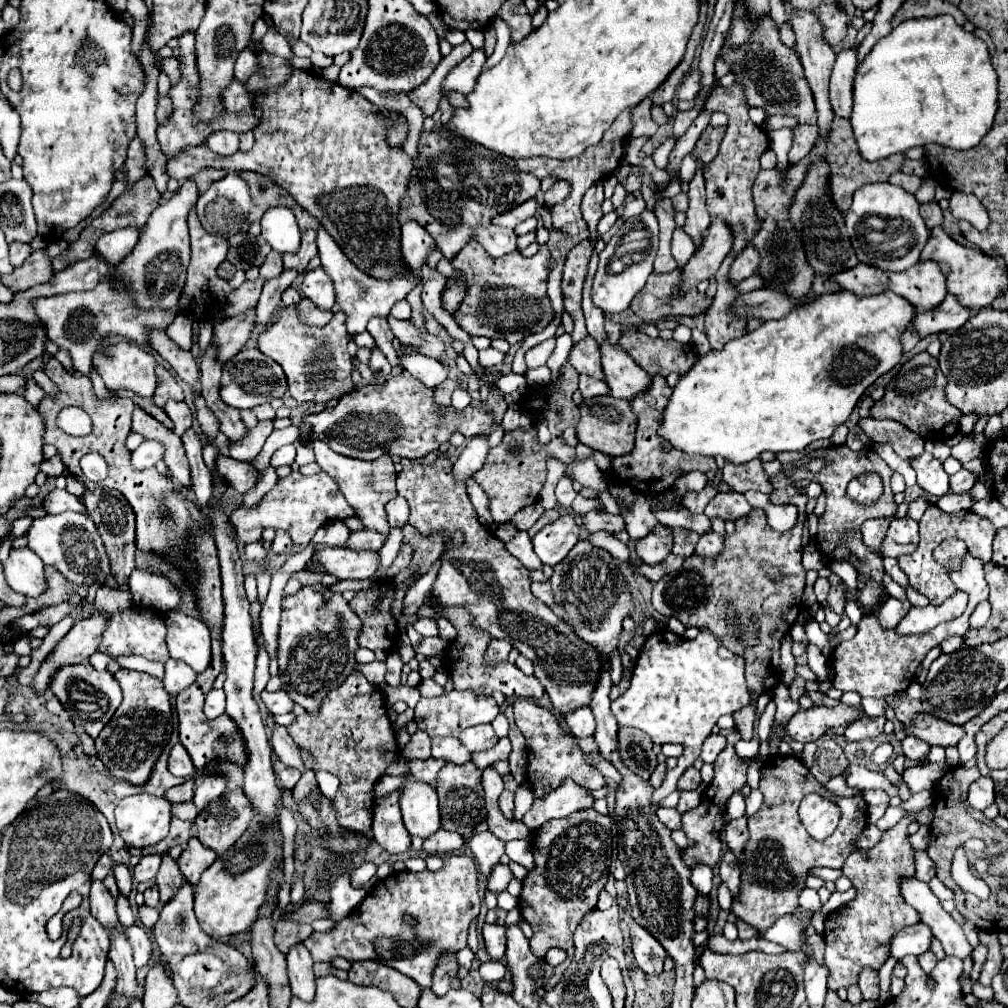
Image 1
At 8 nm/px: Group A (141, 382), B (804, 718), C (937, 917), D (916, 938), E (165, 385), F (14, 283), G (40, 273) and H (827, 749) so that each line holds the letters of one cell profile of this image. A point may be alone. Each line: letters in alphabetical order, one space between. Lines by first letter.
A
B
C
D
E
F G
H

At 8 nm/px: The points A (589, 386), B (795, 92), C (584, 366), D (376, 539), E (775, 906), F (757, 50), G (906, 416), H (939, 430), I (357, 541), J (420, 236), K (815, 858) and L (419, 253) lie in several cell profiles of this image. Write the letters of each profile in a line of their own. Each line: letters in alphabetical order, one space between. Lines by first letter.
A
B F
C
D I
E K
G H
J L

